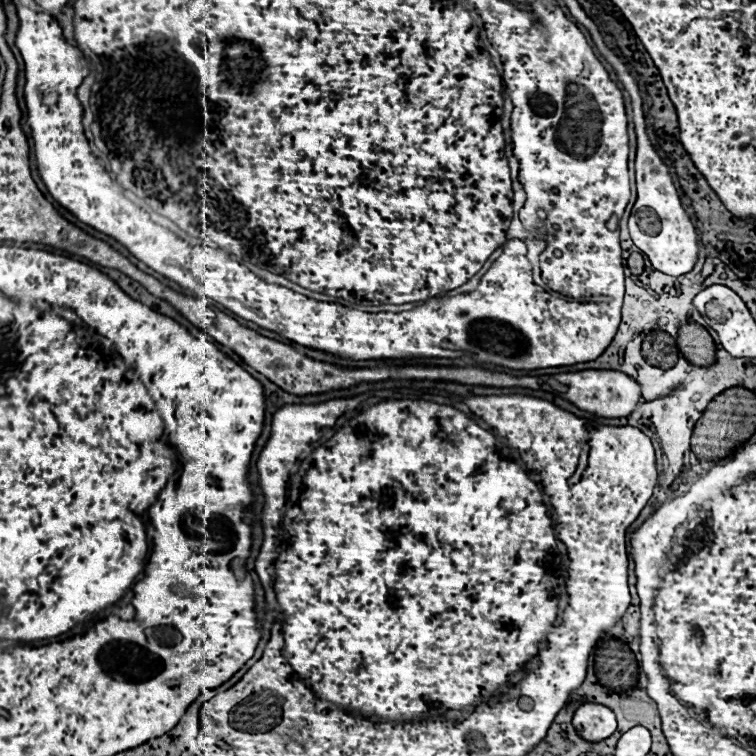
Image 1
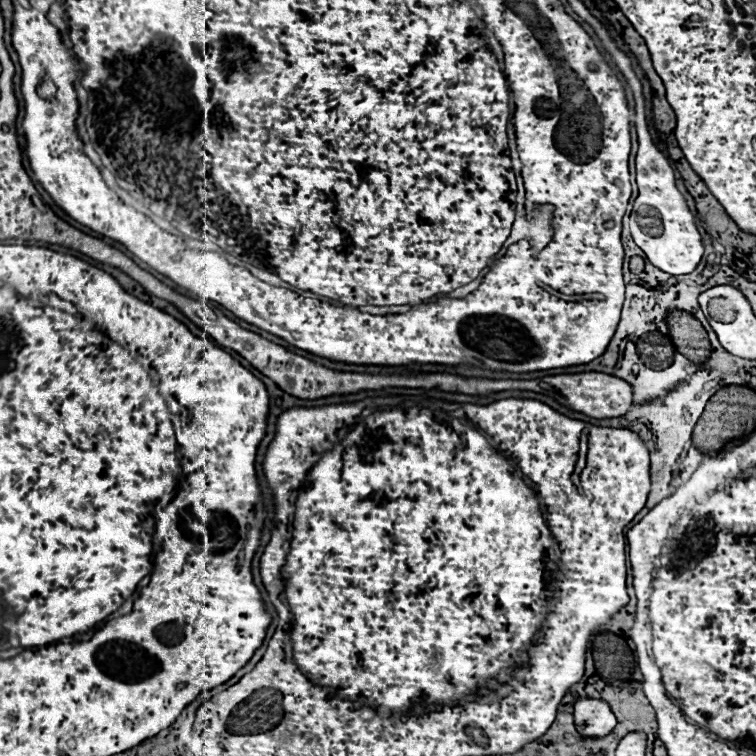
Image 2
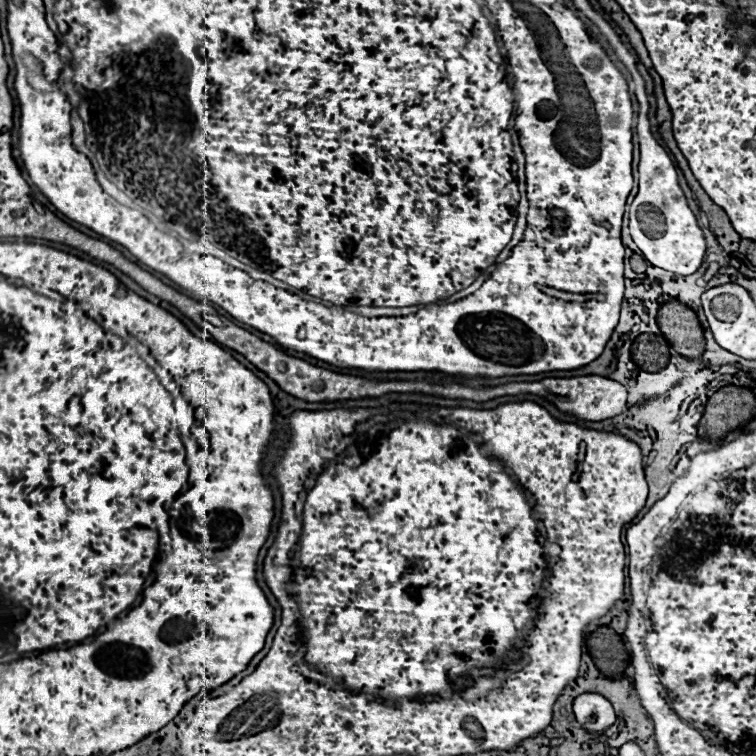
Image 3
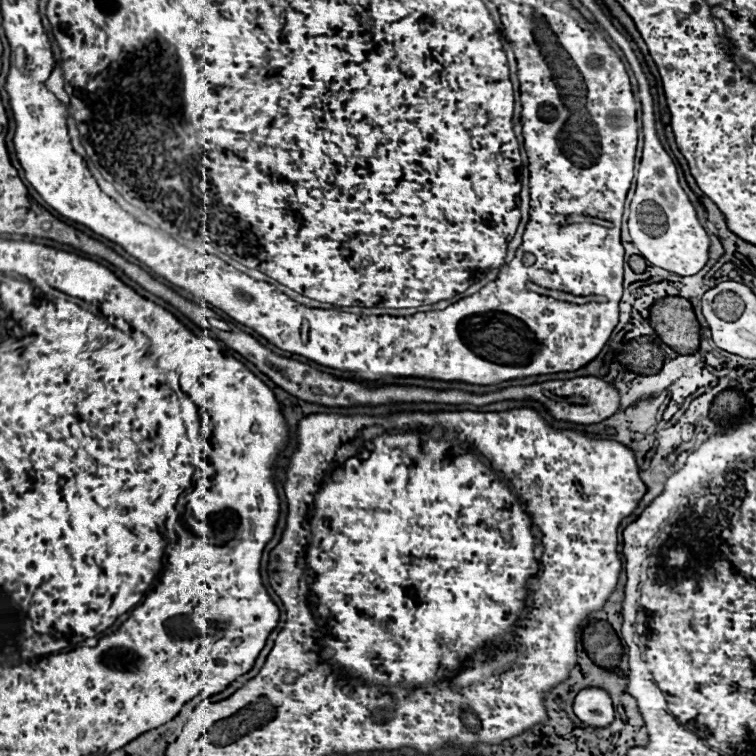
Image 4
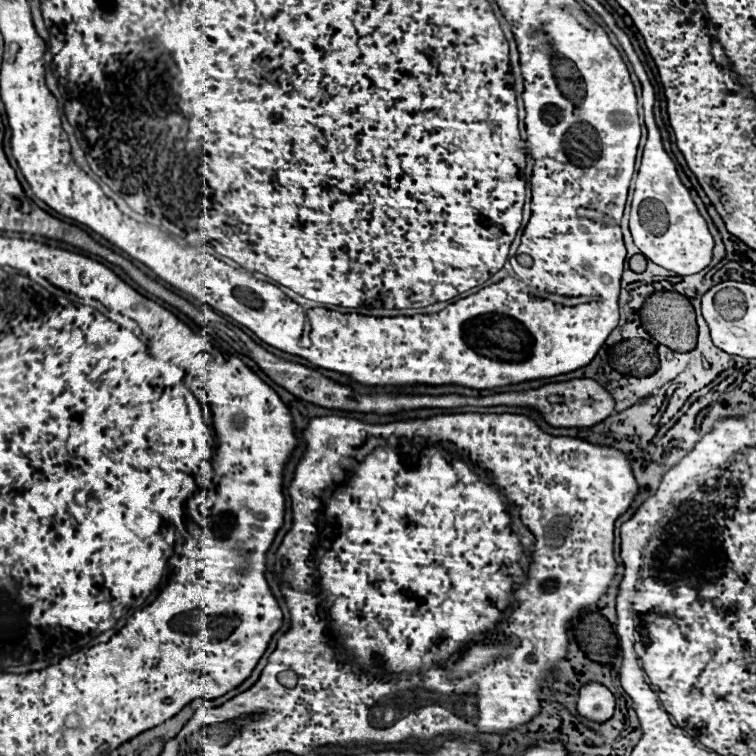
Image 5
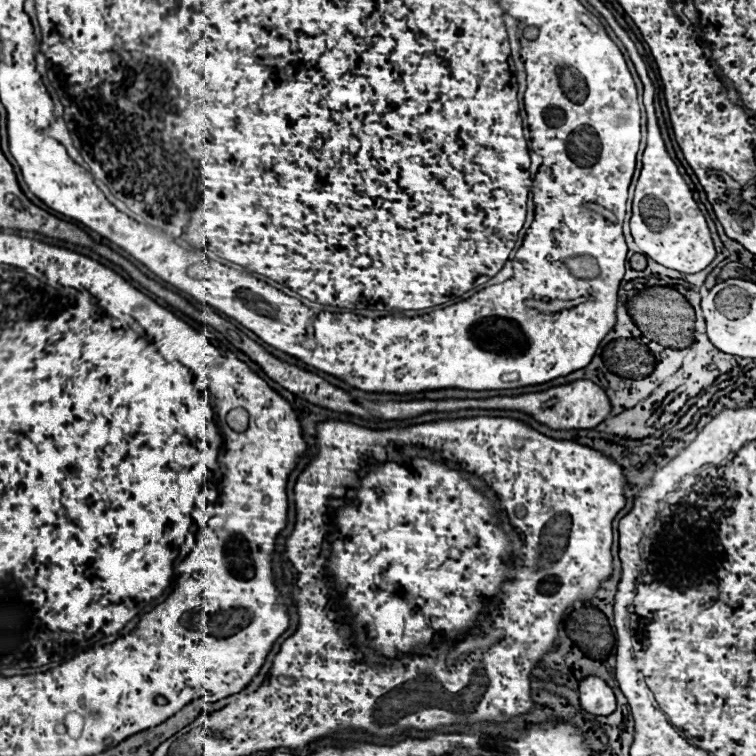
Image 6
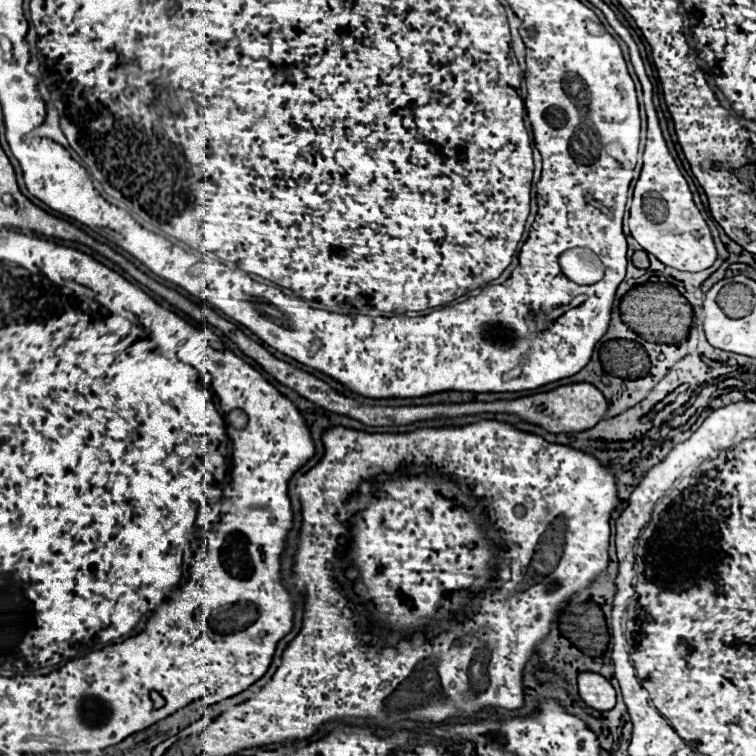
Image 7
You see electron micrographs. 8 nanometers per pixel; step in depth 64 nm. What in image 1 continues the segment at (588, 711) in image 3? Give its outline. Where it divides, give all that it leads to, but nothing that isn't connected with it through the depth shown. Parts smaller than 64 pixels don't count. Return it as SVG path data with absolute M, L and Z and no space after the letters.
M586 702L574 712L572 724L584 740L600 742L616 730L616 716L608 706Z

